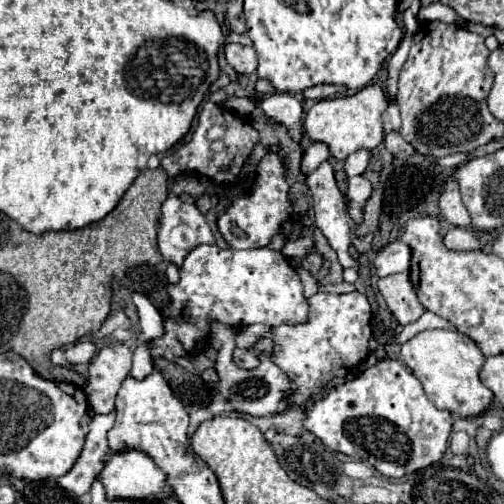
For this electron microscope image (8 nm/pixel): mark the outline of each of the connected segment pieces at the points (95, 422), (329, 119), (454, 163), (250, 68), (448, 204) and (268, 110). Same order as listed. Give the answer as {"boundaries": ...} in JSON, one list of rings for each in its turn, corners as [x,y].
{"boundaries":[[[[107,413],[107,415],[95,415],[89,423],[89,433],[85,439],[85,447],[77,459],[77,463],[73,465],[73,469],[69,473],[65,473],[63,477],[57,479],[57,483],[67,489],[73,495],[83,495],[91,489],[93,481],[99,477],[101,469],[105,467],[111,449],[107,443],[107,431],[113,427],[115,421],[115,413]]],[[[367,85],[351,97],[317,101],[305,115],[305,133],[315,143],[327,143],[337,161],[361,149],[375,149],[383,141],[381,113],[387,109],[387,97],[379,85]]],[[[457,153],[449,155],[449,157],[443,157],[443,159],[439,159],[437,163],[443,165],[443,167],[453,167],[453,169],[457,169],[459,165],[463,165],[463,163],[468,160],[468,156],[467,153]]],[[[229,43],[225,47],[227,63],[239,73],[239,75],[253,75],[257,71],[257,53],[253,47],[245,47],[239,43]]],[[[450,180],[443,186],[439,209],[441,209],[443,219],[447,219],[451,225],[455,225],[455,227],[469,227],[471,225],[471,217],[461,201],[459,187],[455,180]]],[[[289,93],[269,95],[267,99],[263,99],[261,107],[273,123],[279,123],[289,131],[289,137],[293,141],[297,141],[297,143],[301,141],[301,137],[303,137],[303,127],[301,127],[303,107],[295,95],[289,95]]]]}

